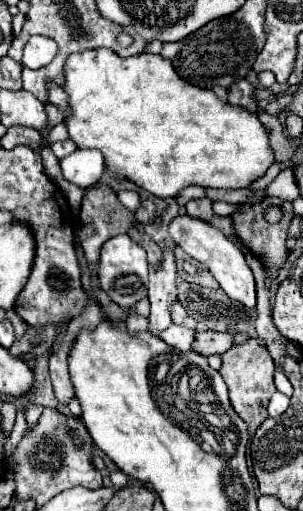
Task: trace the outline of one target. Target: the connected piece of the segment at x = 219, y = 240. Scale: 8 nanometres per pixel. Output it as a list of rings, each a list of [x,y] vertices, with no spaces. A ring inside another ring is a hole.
[[[187,215],[175,217],[169,225],[169,233],[171,233],[175,245],[179,245],[189,257],[203,263],[213,273],[213,277],[219,281],[221,289],[233,301],[239,301],[247,309],[255,309],[255,301],[257,301],[255,299],[255,279],[245,261],[245,255],[233,241],[225,239],[225,235],[221,235],[217,231],[217,227],[209,227],[209,223],[201,223],[201,219],[189,219]]]

